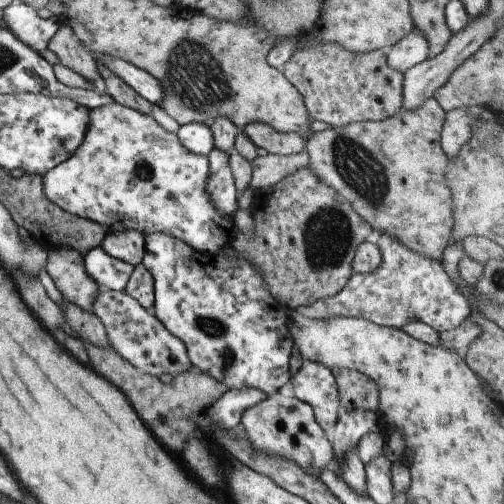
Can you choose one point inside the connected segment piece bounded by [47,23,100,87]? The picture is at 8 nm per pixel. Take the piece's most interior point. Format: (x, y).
(70, 52)

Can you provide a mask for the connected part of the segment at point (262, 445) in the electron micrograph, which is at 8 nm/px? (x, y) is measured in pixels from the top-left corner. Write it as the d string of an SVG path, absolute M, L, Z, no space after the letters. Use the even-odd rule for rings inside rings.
M278 392L268 395L241 412L240 424L245 430L247 442L259 454L291 460L309 476L319 477L321 470L332 466L330 437L315 422L309 405L295 396L283 396Z

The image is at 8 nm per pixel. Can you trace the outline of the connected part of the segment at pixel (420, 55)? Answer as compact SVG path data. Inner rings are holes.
M415 28L403 38L399 38L395 44L386 49L386 62L397 72L403 73L408 68L427 58L428 46L419 28Z

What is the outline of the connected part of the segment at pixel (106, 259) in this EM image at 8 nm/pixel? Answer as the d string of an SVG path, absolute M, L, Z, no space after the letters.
M101 246L91 248L81 258L85 272L95 280L98 286L112 291L123 291L133 267L122 260L109 256Z

